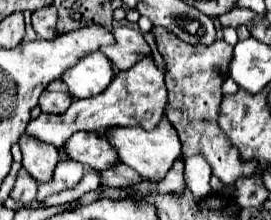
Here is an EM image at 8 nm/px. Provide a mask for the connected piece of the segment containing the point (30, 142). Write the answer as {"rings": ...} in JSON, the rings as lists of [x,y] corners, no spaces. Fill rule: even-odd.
{"rings":[[[21,136],[19,140],[21,152],[23,152],[23,168],[39,182],[51,180],[51,170],[55,170],[55,164],[59,164],[59,152],[55,146],[45,144],[41,140],[35,140],[31,136]]]}

